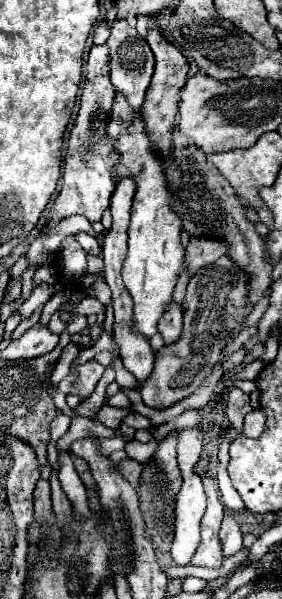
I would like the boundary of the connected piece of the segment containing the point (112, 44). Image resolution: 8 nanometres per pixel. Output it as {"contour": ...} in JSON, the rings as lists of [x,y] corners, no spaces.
{"contour":[[[115,21],[111,27],[111,35],[107,39],[109,45],[109,67],[111,67],[111,83],[117,91],[121,91],[127,99],[127,103],[133,107],[133,111],[137,113],[143,99],[145,99],[145,91],[151,83],[153,77],[153,53],[151,47],[147,45],[147,41],[133,29],[129,27],[125,21]]]}

